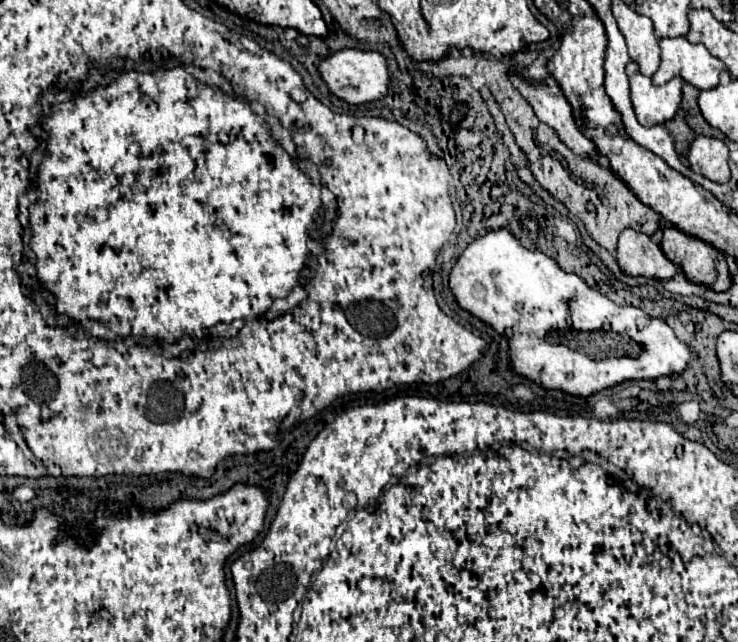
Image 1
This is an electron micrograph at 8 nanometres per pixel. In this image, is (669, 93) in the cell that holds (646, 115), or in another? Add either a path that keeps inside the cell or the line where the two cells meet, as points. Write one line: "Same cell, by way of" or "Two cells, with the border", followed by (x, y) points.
Same cell, by way of (667, 100)

